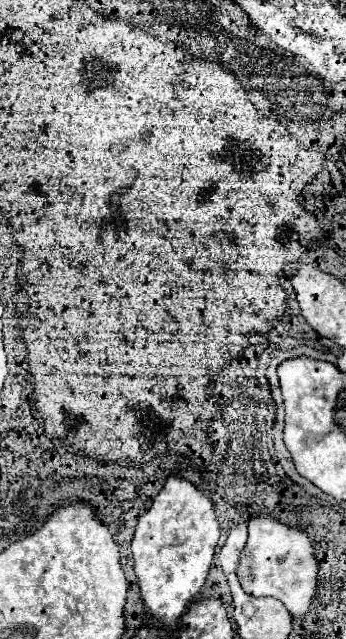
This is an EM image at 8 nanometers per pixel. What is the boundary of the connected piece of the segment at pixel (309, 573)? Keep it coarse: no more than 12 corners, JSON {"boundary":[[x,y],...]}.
{"boundary":[[250,520],[246,592],[310,608],[318,566],[306,534]]}

